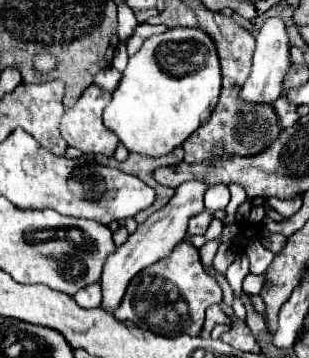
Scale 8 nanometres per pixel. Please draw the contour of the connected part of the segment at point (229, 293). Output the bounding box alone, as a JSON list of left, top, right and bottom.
[214,274,234,306]

